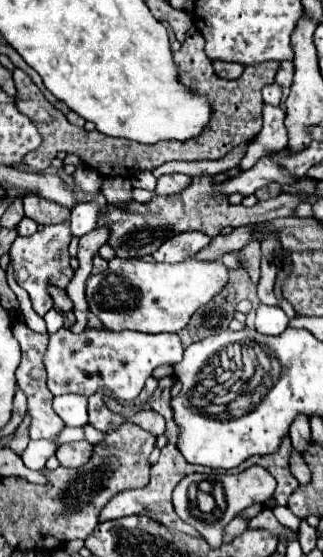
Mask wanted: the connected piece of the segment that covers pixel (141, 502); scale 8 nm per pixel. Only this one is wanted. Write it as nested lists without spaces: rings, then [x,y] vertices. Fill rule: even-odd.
[[[172,376],[162,378],[162,380],[158,382],[158,388],[156,388],[154,396],[152,396],[150,402],[148,402],[150,408],[154,408],[156,412],[160,412],[160,414],[166,418],[166,436],[168,436],[168,444],[166,444],[166,448],[162,448],[160,460],[152,466],[150,484],[148,484],[146,488],[140,488],[140,490],[124,490],[124,492],[116,494],[116,496],[104,506],[104,510],[100,512],[100,522],[104,522],[104,520],[116,520],[116,518],[132,516],[132,514],[136,514],[136,516],[150,516],[154,521],[170,529],[180,530],[180,532],[190,534],[190,536],[194,536],[194,538],[202,538],[202,534],[200,534],[198,530],[194,530],[190,524],[186,524],[186,522],[179,518],[176,512],[174,512],[172,503],[172,493],[174,488],[176,488],[176,484],[178,484],[178,480],[182,480],[182,476],[194,472],[194,468],[202,468],[202,466],[198,466],[198,464],[186,462],[184,456],[182,456],[180,450],[178,450],[178,434],[180,434],[180,428],[178,428],[178,424],[176,424],[176,420],[174,420],[174,410],[172,410],[172,406],[170,406],[170,402],[172,402],[172,396],[170,396],[170,386],[172,386],[172,382],[174,382]]]

